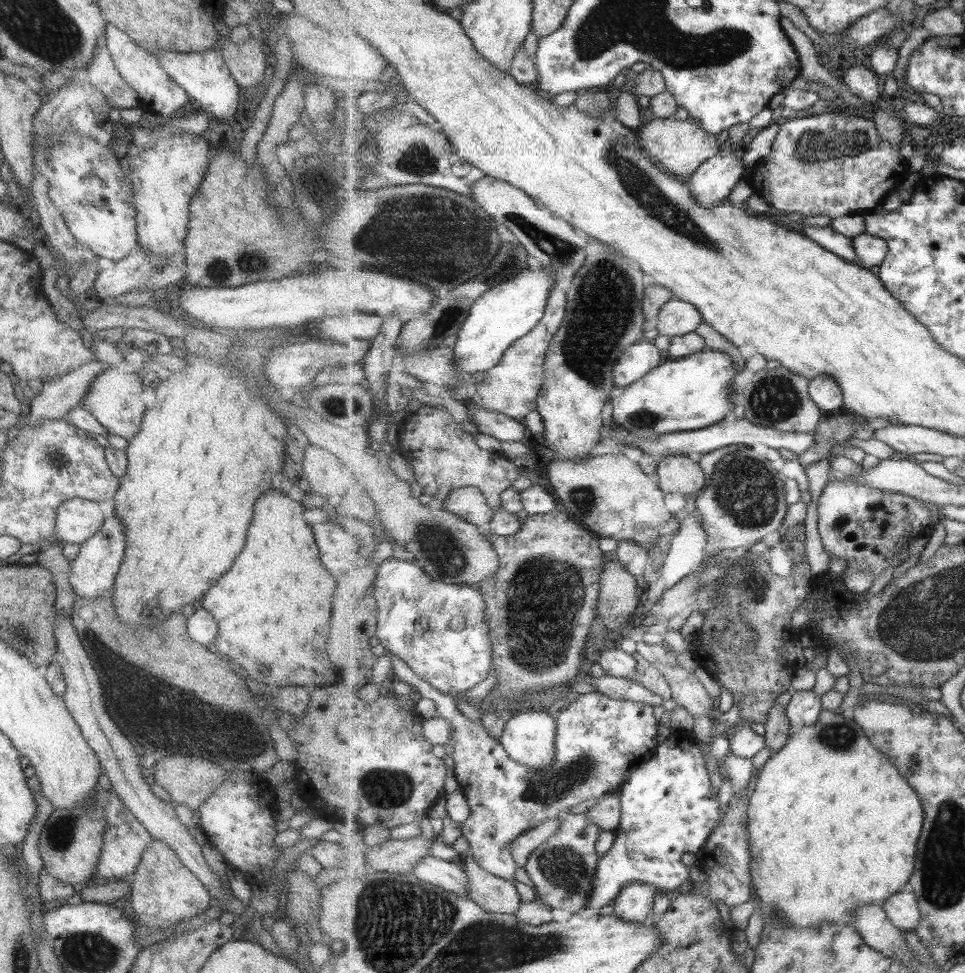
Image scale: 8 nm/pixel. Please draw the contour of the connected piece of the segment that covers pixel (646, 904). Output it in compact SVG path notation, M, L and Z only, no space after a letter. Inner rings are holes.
M641 882L629 884L615 899L614 914L625 921L639 924L651 920L658 891L659 888Z

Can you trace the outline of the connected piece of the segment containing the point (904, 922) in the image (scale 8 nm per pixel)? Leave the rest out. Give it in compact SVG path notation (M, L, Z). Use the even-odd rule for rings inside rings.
M901 891L889 897L883 906L891 922L903 932L913 931L919 922L923 922L923 912L914 891Z

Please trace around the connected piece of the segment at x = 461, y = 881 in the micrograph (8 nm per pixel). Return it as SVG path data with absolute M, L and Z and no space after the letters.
M436 853L423 857L413 873L416 878L462 896L467 895L467 874L452 861L439 858Z

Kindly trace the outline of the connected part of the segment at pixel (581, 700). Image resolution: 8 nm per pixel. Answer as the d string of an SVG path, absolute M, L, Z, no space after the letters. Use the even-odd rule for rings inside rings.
M380 654L376 656L378 661L393 661L397 676L413 686L422 697L433 699L438 708L438 716L447 718L453 724L453 735L450 745L454 749L452 760L454 761L455 780L459 787L465 791L472 816L469 821L459 824L462 836L468 841L470 850L473 852L475 861L486 872L503 878L508 882L515 880L516 864L511 846L531 830L537 829L542 823L550 819L557 819L567 815L569 810L581 802L593 800L617 792L619 788L629 781L633 768L643 765L645 761L653 759L657 754L657 736L659 736L659 720L653 714L653 706L643 702L630 700L617 700L614 697L605 696L605 693L592 691L582 695L574 696L560 711L557 722L557 755L555 763L543 769L526 767L525 765L511 759L502 743L491 738L489 731L485 730L483 722L473 721L465 714L459 712L456 698L450 694L437 690L427 680L419 678L415 671L405 661L395 654Z

